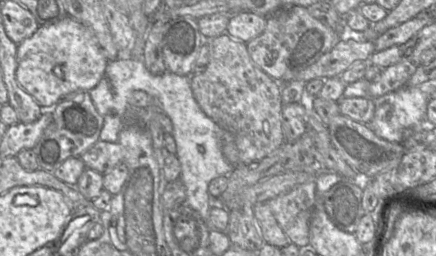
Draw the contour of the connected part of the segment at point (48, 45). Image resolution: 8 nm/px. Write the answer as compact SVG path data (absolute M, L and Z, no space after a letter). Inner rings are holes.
M67 16L56 24L40 26L32 36L18 44L16 79L44 110L50 110L64 98L72 98L78 93L93 89L105 76L108 62L94 32L78 20Z

